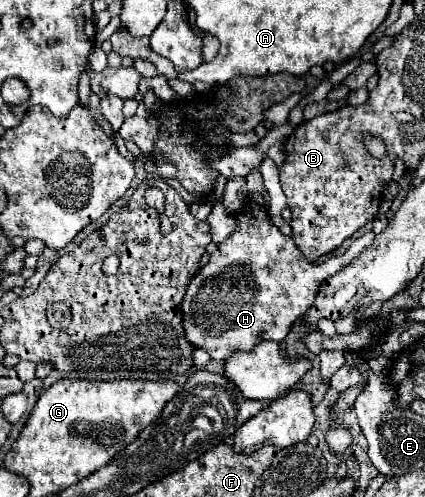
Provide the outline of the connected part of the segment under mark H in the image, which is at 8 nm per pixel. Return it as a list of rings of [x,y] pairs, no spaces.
[[[249,201],[247,209],[243,209],[243,211],[237,215],[237,231],[235,231],[231,237],[227,237],[223,243],[219,243],[219,249],[211,255],[209,263],[191,279],[191,283],[189,283],[189,287],[187,287],[187,293],[185,293],[185,299],[183,299],[183,321],[185,321],[185,323],[189,321],[189,325],[185,327],[187,341],[191,341],[191,345],[195,345],[195,347],[205,349],[205,351],[207,351],[213,359],[217,359],[217,361],[223,361],[225,357],[229,357],[229,353],[237,353],[237,351],[241,351],[241,349],[253,349],[257,343],[267,341],[267,339],[281,343],[281,341],[287,337],[287,333],[291,331],[291,325],[293,325],[297,319],[301,319],[301,317],[305,315],[305,311],[309,309],[309,305],[313,305],[315,295],[317,295],[317,289],[319,289],[319,281],[325,279],[325,277],[327,277],[327,265],[317,265],[317,263],[305,261],[305,257],[301,257],[301,251],[295,247],[293,239],[287,237],[287,235],[283,235],[283,233],[273,225],[273,221],[269,219],[265,207],[259,207],[257,203]]]

